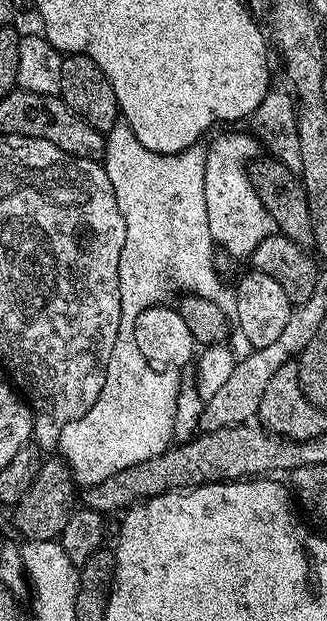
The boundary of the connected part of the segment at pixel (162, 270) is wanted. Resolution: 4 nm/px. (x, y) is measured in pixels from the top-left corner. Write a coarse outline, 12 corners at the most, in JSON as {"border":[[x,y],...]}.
{"border":[[128,123],[103,166],[123,213],[131,317],[221,279],[206,148],[151,153]]}

